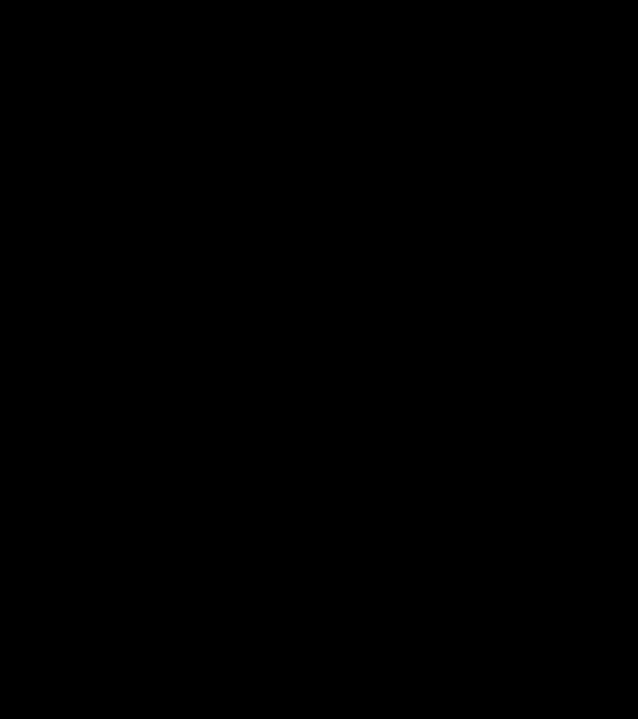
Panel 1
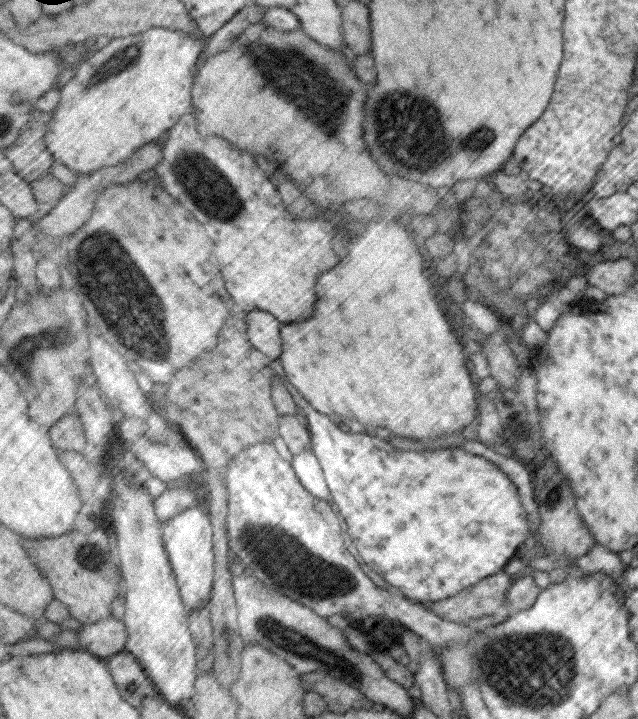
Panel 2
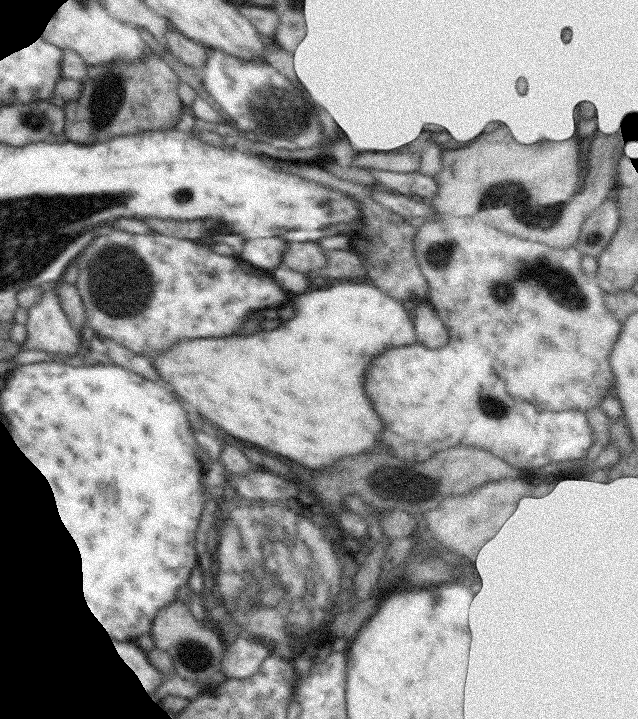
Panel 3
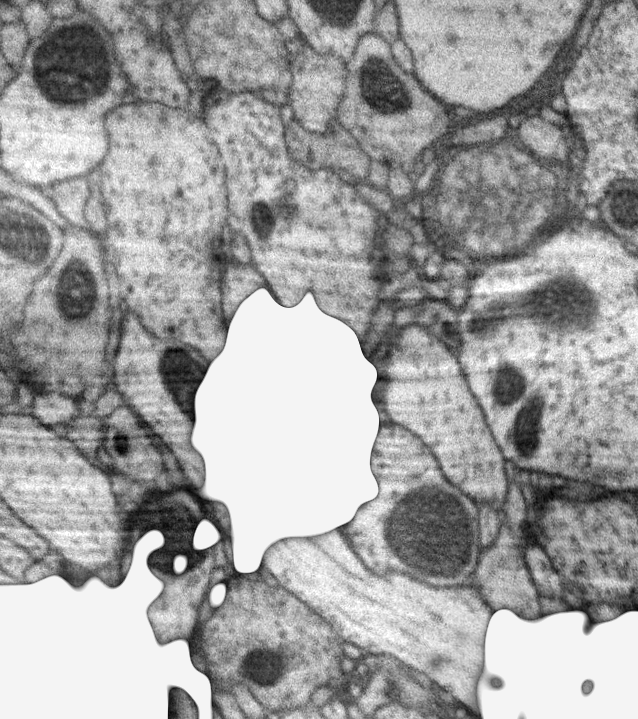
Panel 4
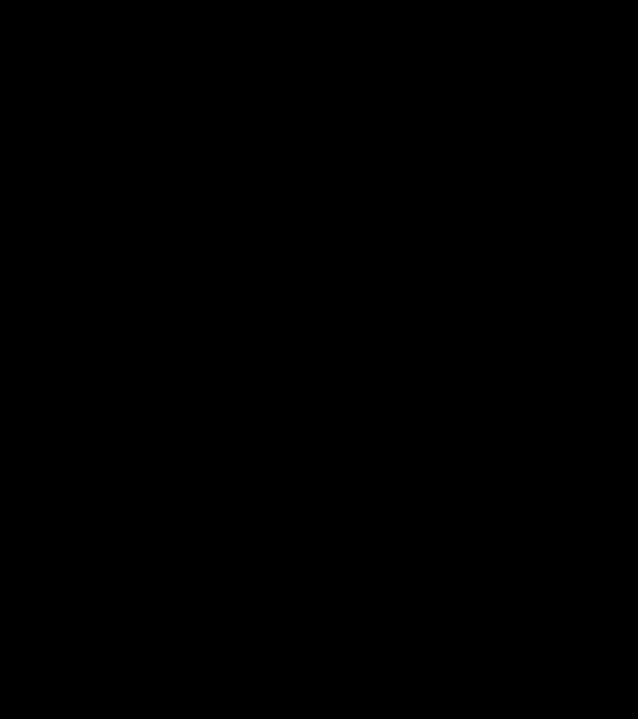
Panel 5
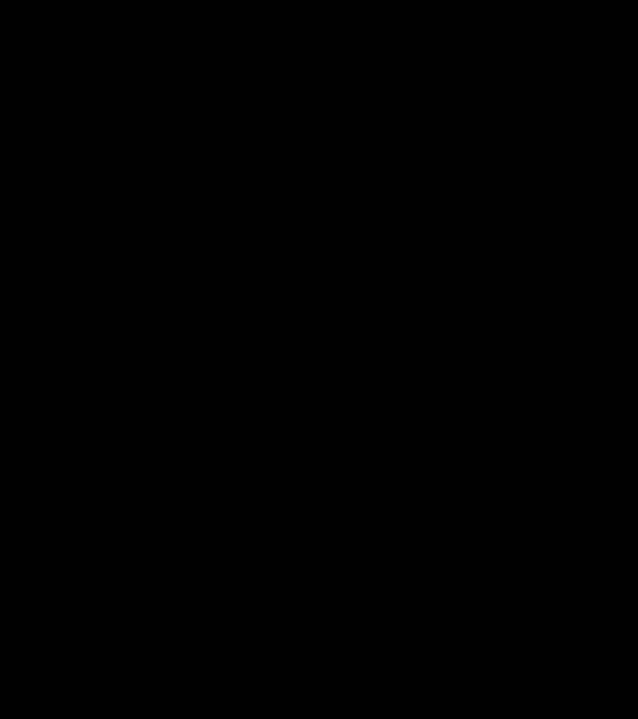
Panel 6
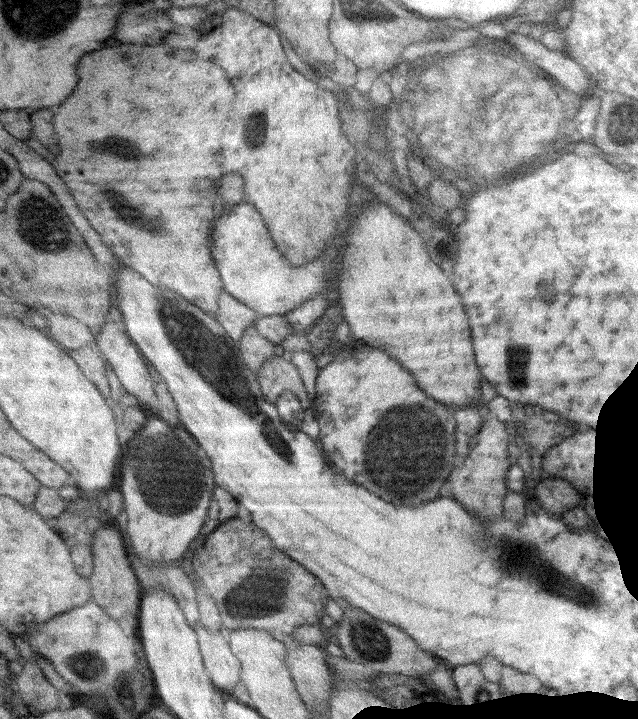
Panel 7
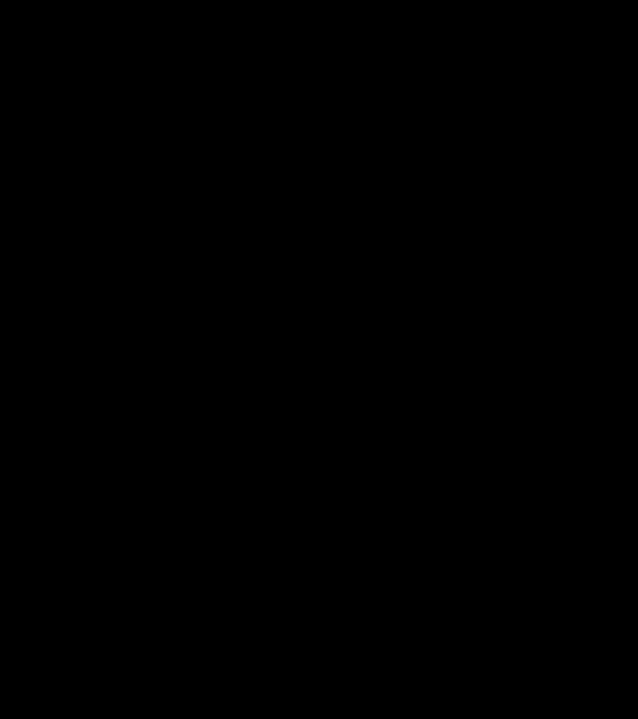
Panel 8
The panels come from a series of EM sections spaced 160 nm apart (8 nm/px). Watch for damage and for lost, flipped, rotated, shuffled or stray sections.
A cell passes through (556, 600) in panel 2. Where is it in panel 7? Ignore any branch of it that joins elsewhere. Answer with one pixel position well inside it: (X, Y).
(558, 599)

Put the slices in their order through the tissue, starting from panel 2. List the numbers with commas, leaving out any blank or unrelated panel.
2, 3, 7, 4

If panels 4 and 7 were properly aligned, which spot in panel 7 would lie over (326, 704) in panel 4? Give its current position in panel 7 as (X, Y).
(296, 651)

